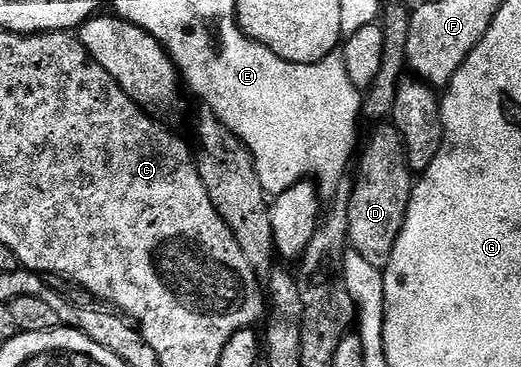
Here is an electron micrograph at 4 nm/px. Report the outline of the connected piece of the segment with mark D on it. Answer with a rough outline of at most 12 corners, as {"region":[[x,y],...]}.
{"region":[[391,123],[358,156],[348,244],[388,267],[414,173]]}

